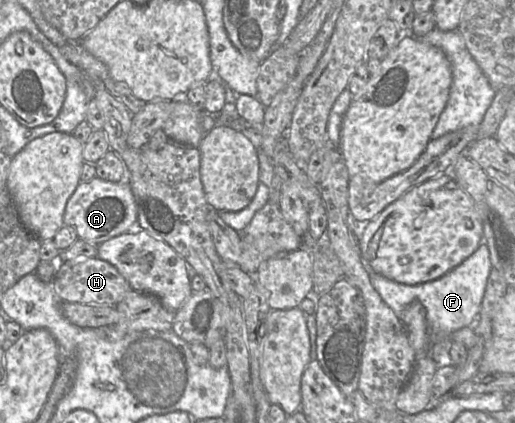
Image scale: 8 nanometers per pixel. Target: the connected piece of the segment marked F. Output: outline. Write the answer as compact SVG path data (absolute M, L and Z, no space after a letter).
M485 242L457 267L442 277L417 285L407 285L390 280L369 269L370 282L381 299L401 318L405 307L414 300L419 301L426 311L426 321L431 342L425 354L437 364L450 364L449 336L464 327L475 325L480 313L487 281L492 269L490 252Z

